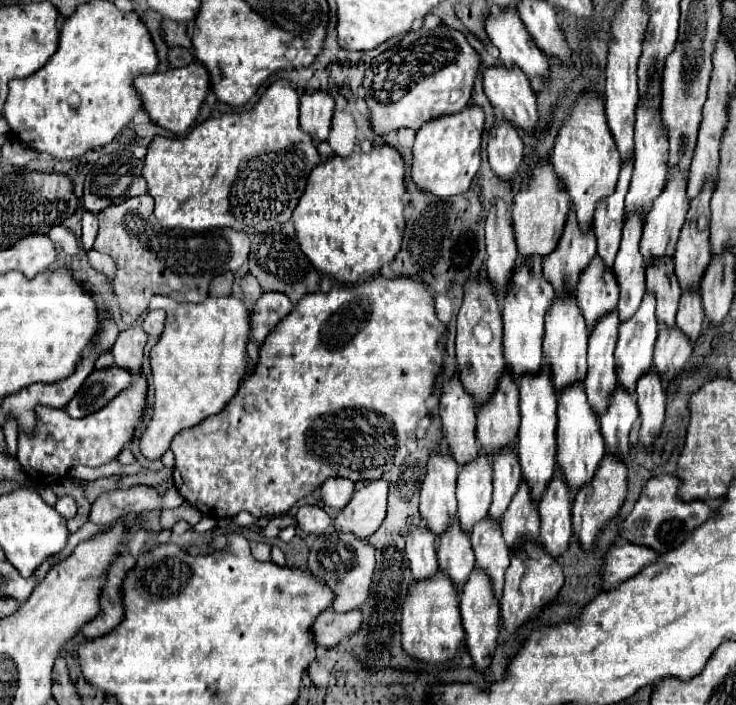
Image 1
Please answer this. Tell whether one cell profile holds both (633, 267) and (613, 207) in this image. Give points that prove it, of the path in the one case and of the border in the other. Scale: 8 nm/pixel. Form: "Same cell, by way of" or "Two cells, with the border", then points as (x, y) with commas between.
Two cells, with the border (612, 270), (621, 244), (623, 227), (626, 221), (625, 217)

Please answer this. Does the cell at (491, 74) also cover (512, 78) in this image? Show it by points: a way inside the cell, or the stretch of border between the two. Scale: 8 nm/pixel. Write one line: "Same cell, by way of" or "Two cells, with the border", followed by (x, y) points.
Same cell, by way of (502, 81)

